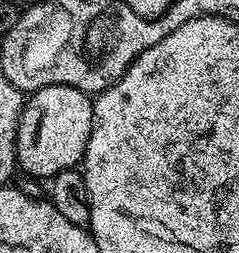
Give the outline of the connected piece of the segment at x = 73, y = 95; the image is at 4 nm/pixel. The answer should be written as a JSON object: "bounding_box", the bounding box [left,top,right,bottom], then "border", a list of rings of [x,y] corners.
{"bounding_box":[16,86,96,180],"border":[[[47,86],[31,91],[24,103],[16,137],[16,164],[27,177],[51,180],[58,172],[79,167],[96,120],[89,95],[69,86]]]}

